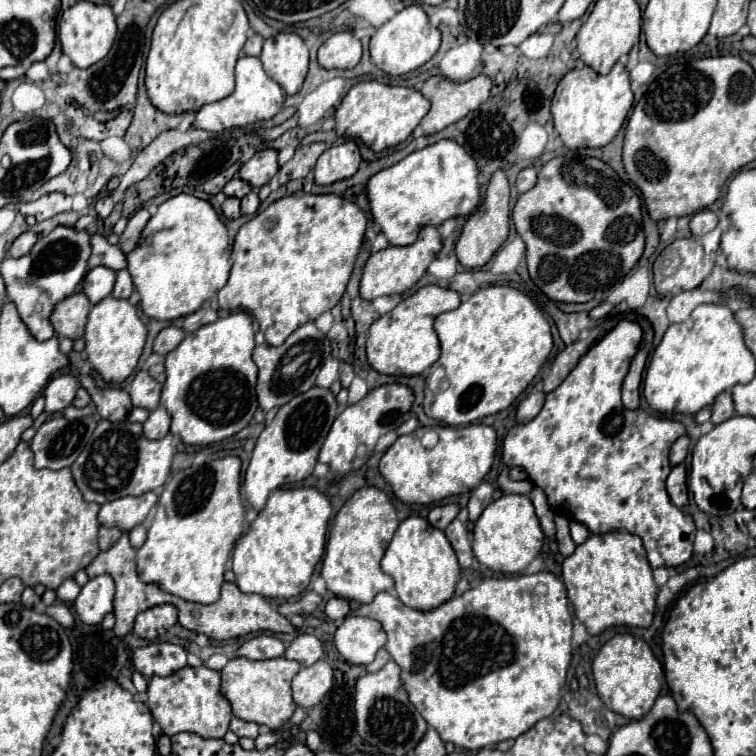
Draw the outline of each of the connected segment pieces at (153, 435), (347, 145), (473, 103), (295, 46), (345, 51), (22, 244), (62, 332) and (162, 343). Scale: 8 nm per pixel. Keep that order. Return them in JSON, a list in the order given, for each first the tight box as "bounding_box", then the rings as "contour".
[{"bounding_box":[143,407,171,439],"contour":[[[157,407],[155,411],[149,413],[147,421],[143,423],[143,435],[147,439],[161,439],[169,433],[169,425],[171,425],[171,415],[167,413],[165,407]]]},{"bounding_box":[313,141,361,185],"contour":[[[345,141],[343,145],[329,147],[319,159],[313,169],[317,185],[331,185],[335,181],[347,179],[357,173],[361,163],[359,147],[353,141]]]},{"bounding_box":[421,75,491,135],"contour":[[[435,75],[435,77],[427,79],[425,85],[423,85],[423,89],[421,89],[421,93],[423,93],[423,97],[429,99],[431,109],[429,109],[429,113],[421,121],[423,133],[425,135],[433,135],[437,131],[443,131],[451,123],[461,121],[467,113],[471,113],[473,109],[479,109],[487,101],[489,91],[491,91],[491,79],[485,77],[485,75],[473,77],[473,79],[465,81],[465,83],[453,83],[449,79],[441,77],[441,75]]]},{"bounding_box":[259,33,309,95],"contour":[[[279,33],[267,39],[259,59],[267,75],[277,81],[287,95],[299,93],[309,69],[309,49],[299,35]]]},{"bounding_box":[317,31,361,69],"contour":[[[339,31],[319,47],[317,57],[325,69],[351,69],[361,59],[361,41],[351,31]]]},{"bounding_box":[7,231,37,257],"contour":[[[27,231],[27,233],[19,235],[19,237],[13,241],[13,245],[11,245],[11,249],[9,249],[7,257],[23,257],[25,253],[29,253],[29,251],[33,249],[35,241],[37,241],[37,235],[35,235],[35,233],[31,233],[31,231]]]},{"bounding_box":[51,293,91,341],"contour":[[[75,293],[61,303],[55,305],[55,311],[51,315],[51,323],[55,327],[57,337],[69,337],[71,341],[81,339],[85,333],[87,315],[91,311],[91,303],[83,293]]]},{"bounding_box":[153,327,185,357],"contour":[[[165,327],[157,339],[155,339],[155,345],[153,345],[153,351],[161,357],[165,357],[165,353],[169,353],[169,349],[175,349],[179,343],[181,343],[181,337],[185,337],[183,329],[179,327]]]}]

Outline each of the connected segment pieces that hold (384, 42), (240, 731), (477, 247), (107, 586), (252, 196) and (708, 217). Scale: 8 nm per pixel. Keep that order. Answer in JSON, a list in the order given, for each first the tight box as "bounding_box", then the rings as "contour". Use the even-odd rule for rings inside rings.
[{"bounding_box":[369,5,441,75],"contour":[[[409,5],[375,31],[369,43],[369,51],[375,67],[385,71],[387,75],[403,75],[425,65],[437,53],[439,45],[441,31],[429,23],[425,11],[419,5]]]},{"bounding_box":[231,717,259,739],"contour":[[[233,717],[231,719],[231,731],[237,735],[237,737],[251,737],[255,739],[259,735],[259,725],[257,723],[247,723],[243,719],[237,719]]]},{"bounding_box":[455,171,509,269],"contour":[[[495,171],[489,185],[487,185],[485,201],[477,207],[475,213],[469,215],[469,219],[461,231],[461,237],[455,245],[455,253],[457,253],[459,263],[465,269],[483,267],[493,257],[493,253],[505,243],[507,235],[509,235],[509,181],[503,171]]]},{"bounding_box":[75,575,115,625],"contour":[[[99,575],[87,581],[75,599],[75,611],[85,625],[99,625],[113,611],[115,585],[109,575]]]},{"bounding_box":[241,191,259,215],"contour":[[[251,191],[249,195],[245,195],[245,197],[241,199],[241,213],[243,213],[243,215],[253,215],[253,213],[257,213],[257,209],[259,209],[257,191]]]},{"bounding_box":[689,209,717,237],"contour":[[[705,209],[705,211],[699,211],[691,217],[691,223],[689,223],[689,229],[693,233],[693,237],[701,237],[709,231],[713,231],[717,225],[717,213]]]}]

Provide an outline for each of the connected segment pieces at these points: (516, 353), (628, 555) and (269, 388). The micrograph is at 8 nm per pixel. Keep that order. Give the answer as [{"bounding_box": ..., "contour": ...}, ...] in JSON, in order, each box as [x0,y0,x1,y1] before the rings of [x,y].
[{"bounding_box":[423,285,553,425],"contour":[[[489,285],[473,293],[455,311],[435,319],[441,357],[433,367],[443,367],[449,387],[441,393],[425,389],[423,409],[445,425],[467,425],[475,419],[507,409],[533,381],[547,361],[553,339],[542,310],[521,291],[505,285]]]},{"bounding_box":[563,531,659,635],"contour":[[[611,531],[605,535],[591,535],[563,561],[563,583],[567,587],[567,597],[575,607],[575,617],[585,625],[589,635],[599,635],[609,627],[649,627],[653,621],[659,587],[653,579],[653,569],[647,561],[643,541],[633,533]]]},{"bounding_box":[253,323,331,413],"contour":[[[315,323],[301,325],[295,333],[287,337],[287,341],[279,347],[273,345],[257,345],[253,351],[253,361],[259,367],[259,381],[257,381],[257,401],[259,407],[267,413],[273,407],[281,407],[289,403],[297,393],[305,393],[315,385],[315,377],[323,361],[331,357],[331,345],[327,335],[323,335]]]}]

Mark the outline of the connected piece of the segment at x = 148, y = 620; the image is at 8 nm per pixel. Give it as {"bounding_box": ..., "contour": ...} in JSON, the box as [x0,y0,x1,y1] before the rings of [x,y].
{"bounding_box":[133,605,177,641],"contour":[[[159,605],[159,607],[151,607],[137,615],[133,633],[141,639],[153,641],[163,631],[173,627],[175,623],[177,623],[177,609],[173,605]]]}

